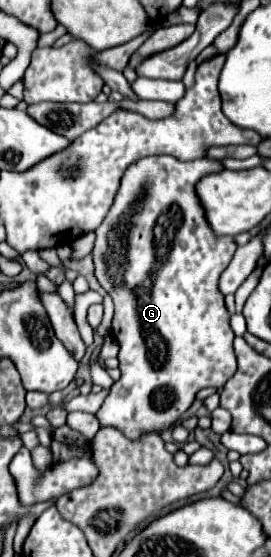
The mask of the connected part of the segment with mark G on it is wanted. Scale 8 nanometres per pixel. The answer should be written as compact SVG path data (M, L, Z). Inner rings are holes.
M148 156L148 158L142 158L138 162L134 162L126 174L122 176L122 182L120 182L120 190L116 194L116 200L108 212L108 216L104 218L104 222L96 228L96 242L94 242L94 250L92 250L92 256L94 256L94 266L96 266L96 278L100 282L100 286L112 296L114 300L114 320L112 320L112 334L116 336L118 344L120 344L120 354L118 354L118 360L120 360L120 380L112 384L108 396L104 398L104 404L102 408L96 412L96 418L100 422L100 426L114 426L114 428L120 428L124 432L124 436L128 436L130 440L140 440L140 436L146 436L148 432L164 432L164 430L172 430L172 426L180 420L180 416L192 406L194 402L194 396L198 390L202 388L222 388L226 384L226 380L236 372L236 354L232 352L232 340L234 340L234 332L230 328L230 314L224 306L224 294L220 292L218 288L218 282L220 282L220 276L224 272L224 268L230 264L234 252L236 252L236 244L234 244L234 238L232 236L212 236L212 230L208 228L206 220L204 220L204 210L198 202L198 196L194 192L194 184L210 174L210 172L218 172L222 170L220 162L218 160L212 160L212 158L202 158L202 160L190 160L190 162L182 162L182 160L176 160L174 156ZM110 236L118 238L120 242L120 248L124 252L118 252L118 250L112 250L112 244L110 244Z

